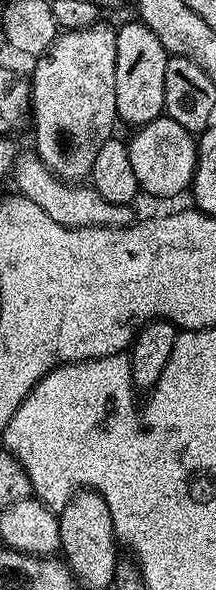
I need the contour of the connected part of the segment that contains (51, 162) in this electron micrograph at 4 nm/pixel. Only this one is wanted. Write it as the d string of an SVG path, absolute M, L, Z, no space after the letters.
M96 23L85 27L84 29L69 29L60 32L56 37L55 42L47 49L47 52L42 57L34 62L35 74L30 74L29 80L31 82L31 111L33 114L33 129L35 125L35 149L40 161L43 162L50 173L57 175L62 181L68 183L79 183L84 179L90 178L91 168L99 154L99 148L106 141L112 140L113 134L111 133L117 126L117 91L115 90L115 68L117 67L117 39L115 38L116 30L110 29L109 26L103 25L104 23Z

